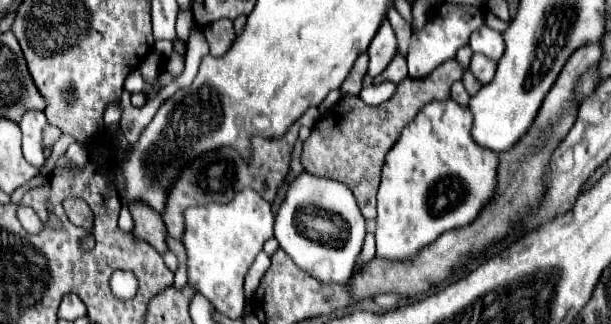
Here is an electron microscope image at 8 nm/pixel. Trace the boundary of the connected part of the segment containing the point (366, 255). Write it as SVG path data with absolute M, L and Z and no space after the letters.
M368 232L365 236L362 251L359 255L359 258L357 258L357 264L355 264L355 266L363 266L363 264L371 260L375 254L376 247L374 233Z

